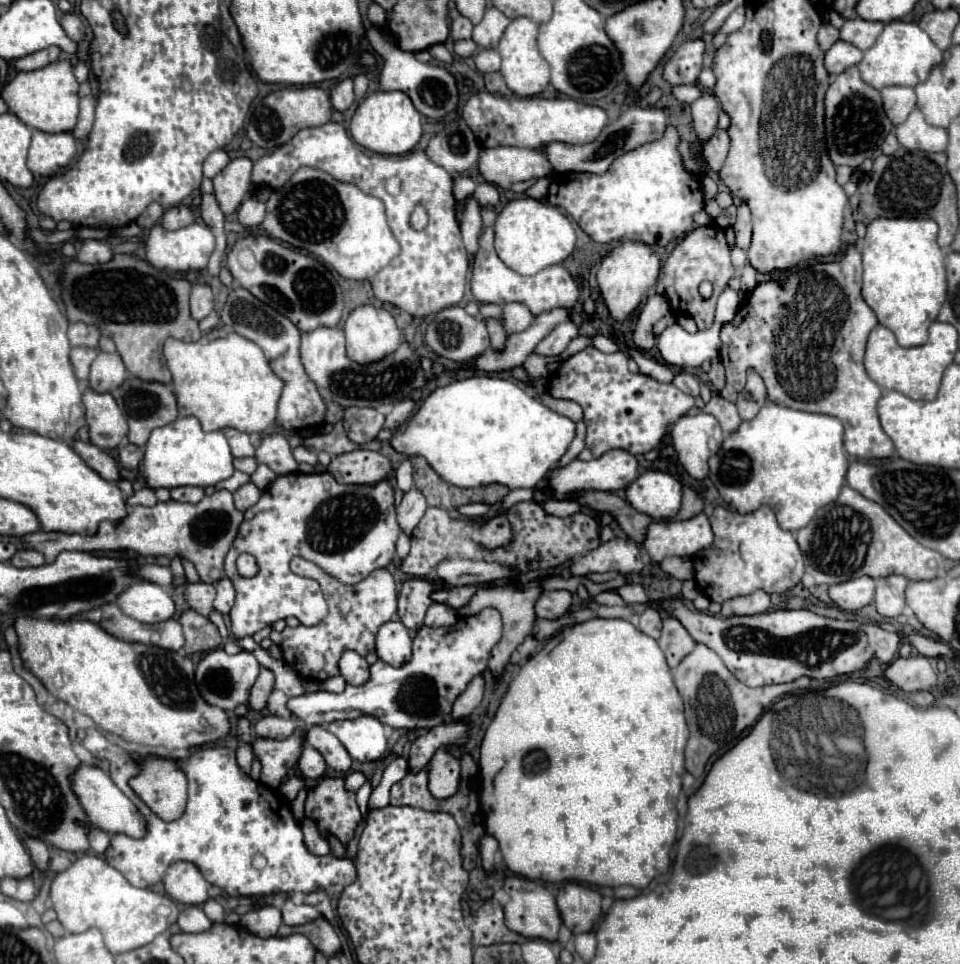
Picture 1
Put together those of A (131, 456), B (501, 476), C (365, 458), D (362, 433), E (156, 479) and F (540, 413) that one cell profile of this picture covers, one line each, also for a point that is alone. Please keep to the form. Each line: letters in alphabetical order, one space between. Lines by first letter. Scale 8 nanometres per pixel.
A
B F
C
D
E

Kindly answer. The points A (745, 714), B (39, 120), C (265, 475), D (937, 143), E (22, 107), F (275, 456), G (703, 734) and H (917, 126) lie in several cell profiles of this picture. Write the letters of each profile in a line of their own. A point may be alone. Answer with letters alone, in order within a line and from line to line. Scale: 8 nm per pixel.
A G
B E
C
D H
F

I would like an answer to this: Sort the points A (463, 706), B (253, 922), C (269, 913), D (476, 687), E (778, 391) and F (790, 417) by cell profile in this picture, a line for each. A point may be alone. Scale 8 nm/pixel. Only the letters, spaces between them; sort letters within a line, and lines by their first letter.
A D
B C
E
F

